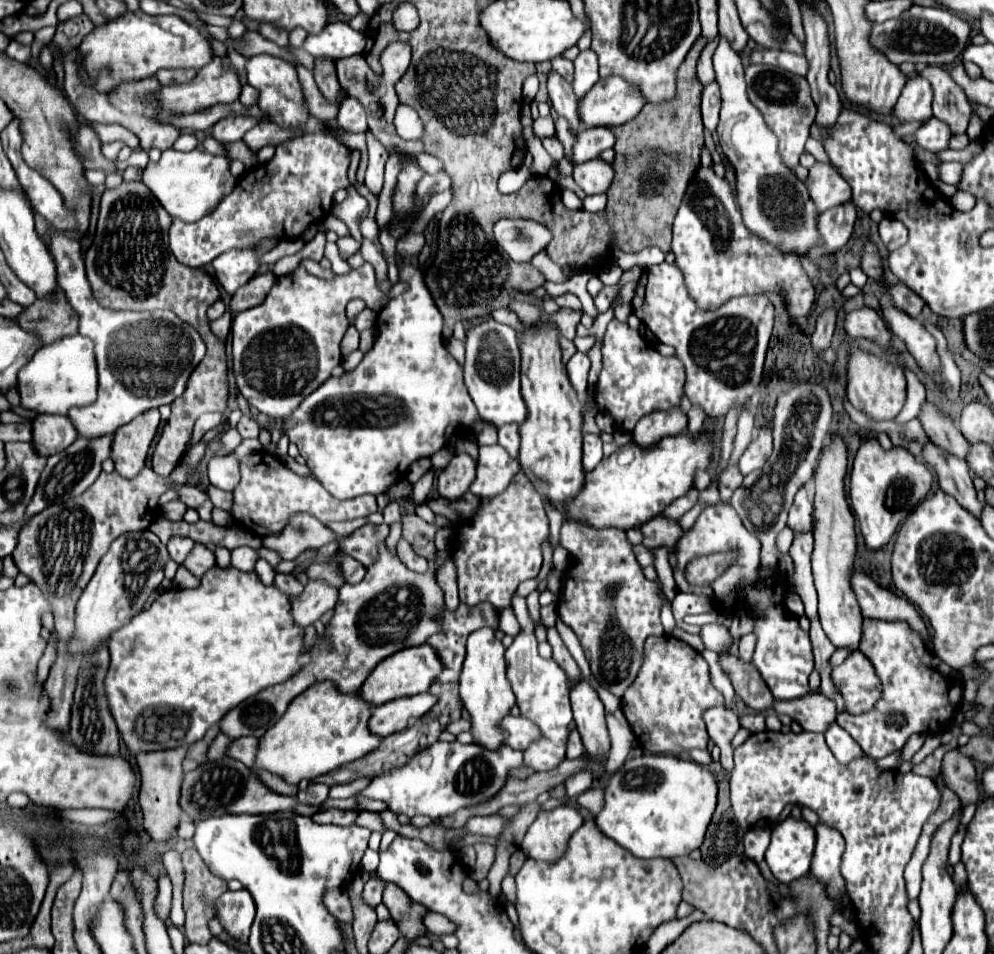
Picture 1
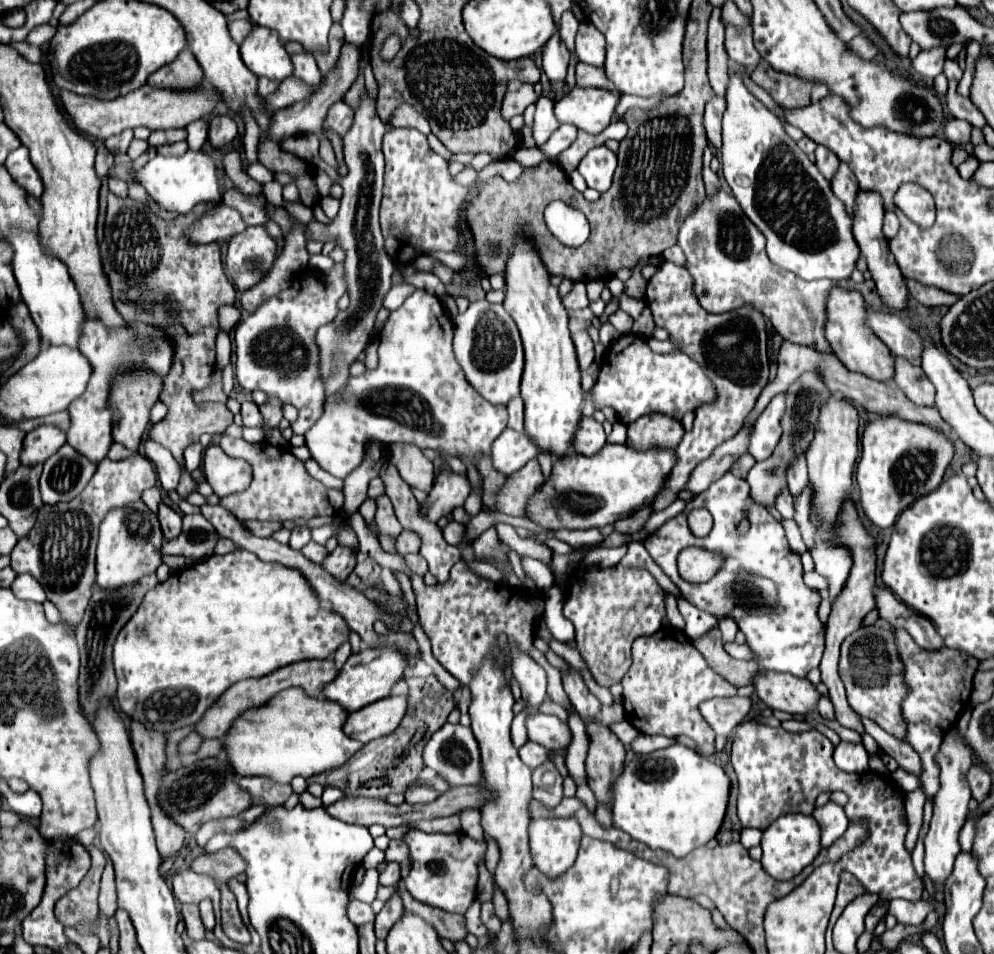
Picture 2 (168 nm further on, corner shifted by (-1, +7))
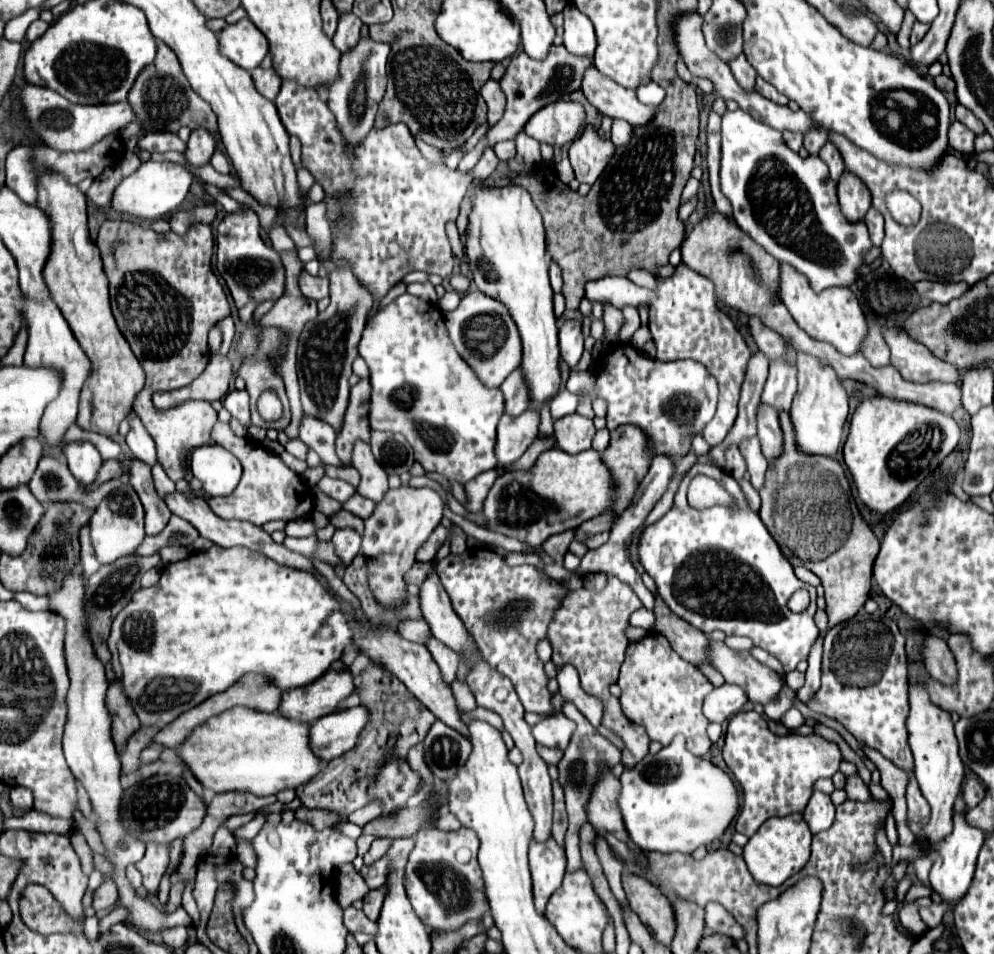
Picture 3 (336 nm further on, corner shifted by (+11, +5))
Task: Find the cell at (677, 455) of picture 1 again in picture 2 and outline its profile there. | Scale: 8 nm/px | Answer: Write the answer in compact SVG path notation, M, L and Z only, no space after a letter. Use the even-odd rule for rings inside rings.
M606 444L594 456L572 454L552 466L550 480L528 504L528 518L548 530L588 530L614 524L636 512L636 508L644 508L644 504L652 506L674 464L676 452L670 448L640 452L628 444Z

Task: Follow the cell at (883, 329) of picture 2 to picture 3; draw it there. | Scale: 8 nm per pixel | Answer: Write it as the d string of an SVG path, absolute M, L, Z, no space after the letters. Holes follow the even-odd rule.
M898 328L884 330L886 344L894 358L894 368L908 382L960 382L960 368L936 358L924 344L908 338Z

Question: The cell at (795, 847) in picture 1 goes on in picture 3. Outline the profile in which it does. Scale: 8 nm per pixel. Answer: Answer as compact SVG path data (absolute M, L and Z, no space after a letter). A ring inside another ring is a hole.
M802 814L768 818L742 848L742 858L756 882L768 886L780 886L784 880L798 874L806 866L810 858L810 840L812 832L808 830L808 824L804 822Z

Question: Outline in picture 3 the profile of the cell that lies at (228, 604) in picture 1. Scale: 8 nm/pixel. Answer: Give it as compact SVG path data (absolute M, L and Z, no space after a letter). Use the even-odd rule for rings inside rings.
M214 544L206 552L194 552L188 558L184 558L184 560L168 566L166 570L162 570L160 582L156 586L136 590L136 594L130 598L130 604L124 610L120 610L120 614L114 618L112 634L108 638L108 648L112 650L112 654L118 654L120 668L122 668L120 680L124 684L124 692L130 698L140 722L144 726L154 726L154 724L162 726L162 724L168 724L174 718L178 718L182 712L198 706L206 698L210 698L218 692L224 692L236 680L240 680L244 674L250 674L250 672L270 678L272 684L278 686L280 690L306 686L308 682L314 682L320 674L324 674L334 660L340 660L344 648L348 644L352 644L352 638L354 638L352 626L348 622L348 616L340 610L338 596L332 594L326 586L322 586L322 582L316 578L316 574L308 574L308 570L296 570L296 568L282 566L270 558L264 558L264 554L256 554L256 550L248 550L242 546L220 548Z

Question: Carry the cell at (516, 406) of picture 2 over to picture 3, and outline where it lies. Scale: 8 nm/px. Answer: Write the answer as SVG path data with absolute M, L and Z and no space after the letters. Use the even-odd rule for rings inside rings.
M516 368L504 382L502 382L502 392L506 398L506 412L512 416L522 414L530 404L532 398L528 398L528 386L524 382L524 376L520 374L520 368Z

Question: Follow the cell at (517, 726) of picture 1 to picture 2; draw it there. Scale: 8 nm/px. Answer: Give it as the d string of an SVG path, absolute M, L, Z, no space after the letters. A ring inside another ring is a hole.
M530 714L526 718L526 730L528 730L528 740L538 742L546 748L560 750L564 752L570 744L570 730L566 724L562 724L556 716L548 714Z

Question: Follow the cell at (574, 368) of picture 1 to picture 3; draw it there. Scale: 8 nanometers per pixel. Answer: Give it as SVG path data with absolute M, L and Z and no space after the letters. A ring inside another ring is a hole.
M572 318L566 320L558 330L558 346L560 356L570 364L578 364L582 350L584 350L584 334L582 334L582 320Z

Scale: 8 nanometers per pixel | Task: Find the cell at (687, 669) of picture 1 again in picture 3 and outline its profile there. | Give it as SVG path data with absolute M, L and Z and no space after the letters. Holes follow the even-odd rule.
M652 632L640 642L628 646L618 686L622 688L622 712L632 722L644 726L650 740L668 746L676 734L682 734L692 754L704 756L710 750L712 742L706 734L706 726L710 722L702 714L702 702L714 686L694 664L680 658L664 636Z

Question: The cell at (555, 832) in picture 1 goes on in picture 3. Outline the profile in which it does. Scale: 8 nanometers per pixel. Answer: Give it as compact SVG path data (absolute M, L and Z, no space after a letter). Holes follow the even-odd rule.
M550 838L548 842L530 842L532 894L538 914L544 914L548 898L560 888L566 874L564 850Z

